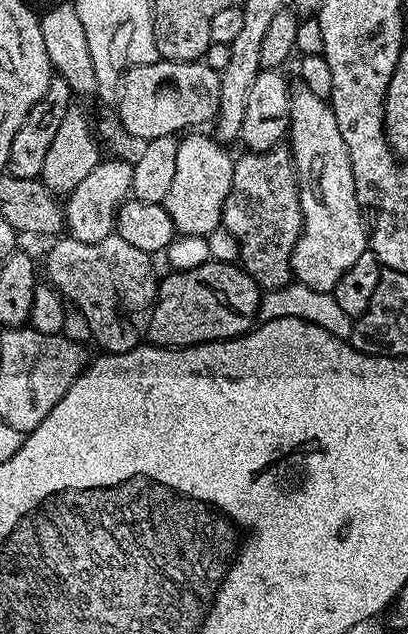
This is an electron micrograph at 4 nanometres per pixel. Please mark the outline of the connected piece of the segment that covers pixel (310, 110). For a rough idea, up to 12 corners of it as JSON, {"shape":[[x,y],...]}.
{"shape":[[293,85],[304,227],[292,277],[330,294],[369,249],[331,105]]}

